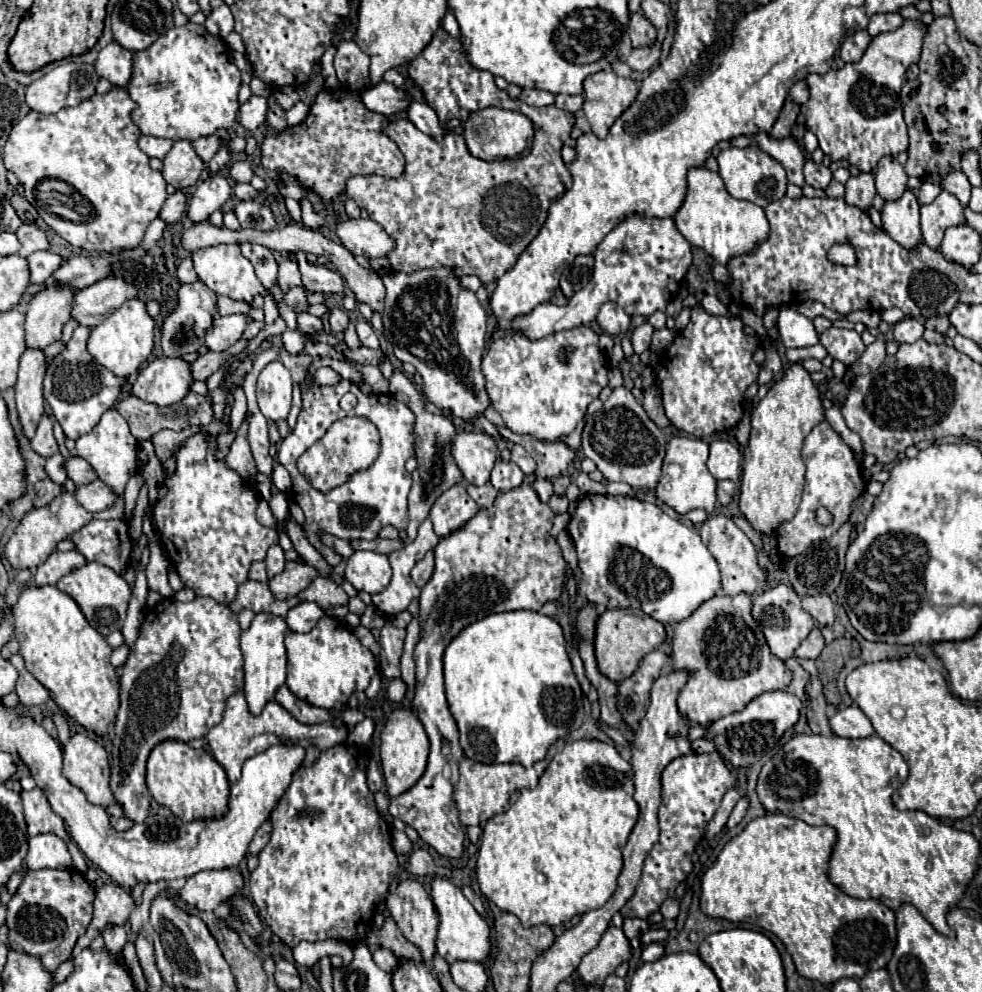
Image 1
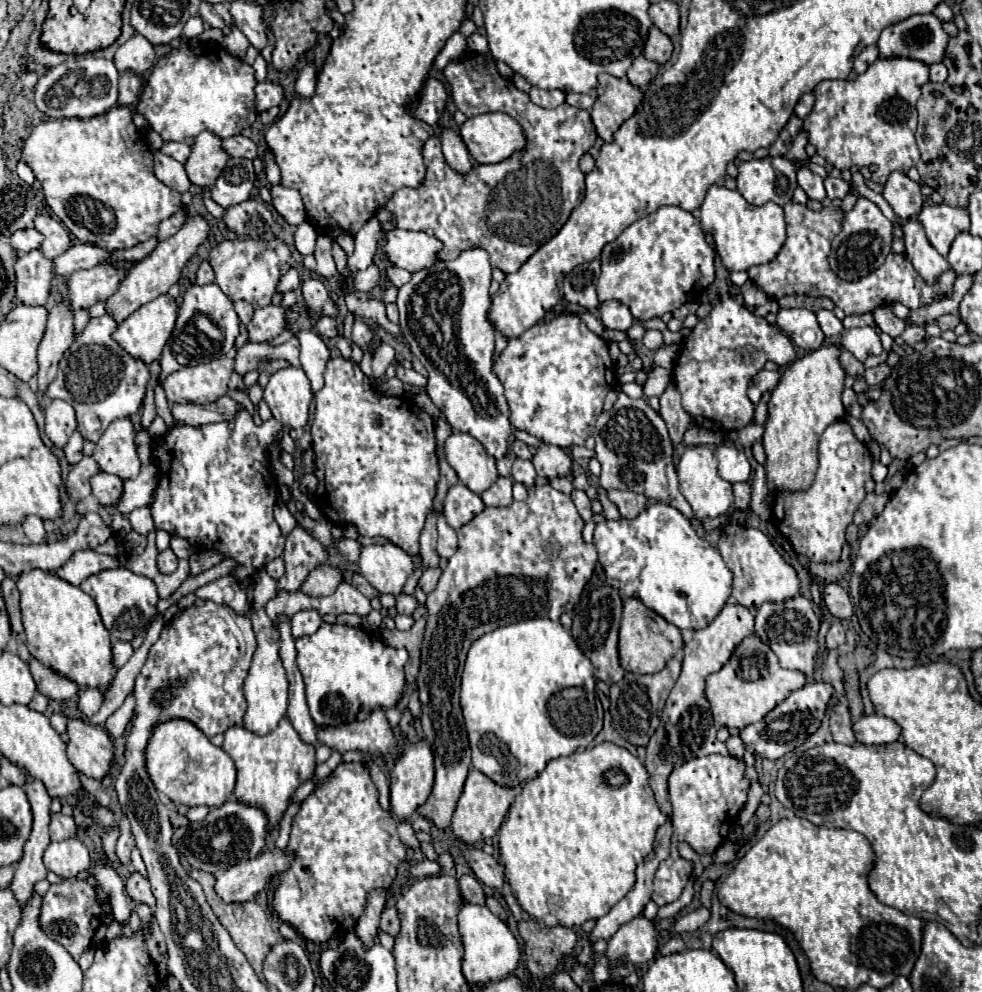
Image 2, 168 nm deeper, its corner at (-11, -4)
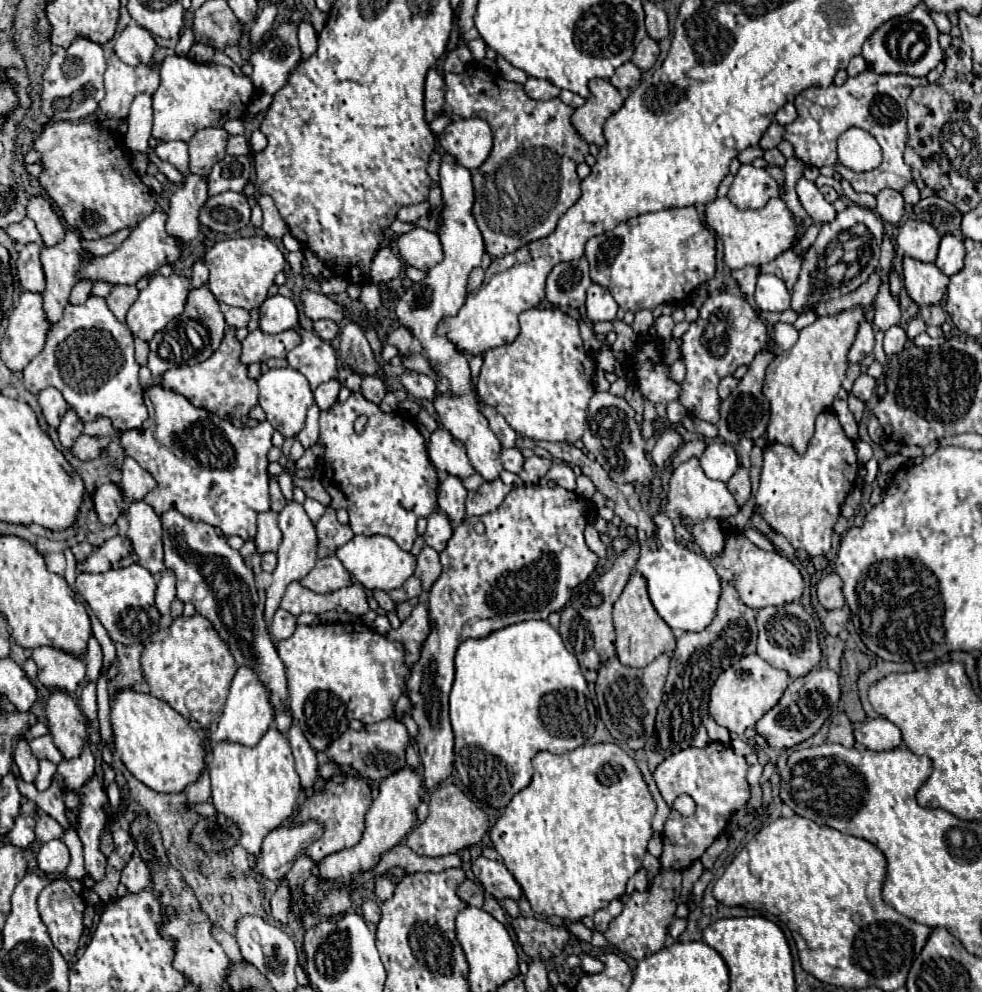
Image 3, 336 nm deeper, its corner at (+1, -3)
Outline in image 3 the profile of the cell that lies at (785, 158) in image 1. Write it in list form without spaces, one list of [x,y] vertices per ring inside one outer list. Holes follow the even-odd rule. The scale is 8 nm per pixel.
[[[802,177],[796,185],[796,193],[798,193],[802,207],[814,219],[814,223],[828,223],[836,217],[836,209],[820,195],[818,187],[812,181]]]

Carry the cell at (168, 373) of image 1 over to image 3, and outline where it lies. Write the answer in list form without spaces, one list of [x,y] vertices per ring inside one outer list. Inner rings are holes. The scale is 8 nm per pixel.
[[[228,329],[222,345],[214,351],[214,355],[202,363],[186,365],[178,369],[170,369],[162,375],[162,385],[182,393],[194,407],[202,407],[214,415],[228,417],[234,415],[236,419],[250,413],[252,407],[258,405],[258,387],[256,381],[248,377],[248,367],[240,361],[242,343],[236,339],[236,329]]]

